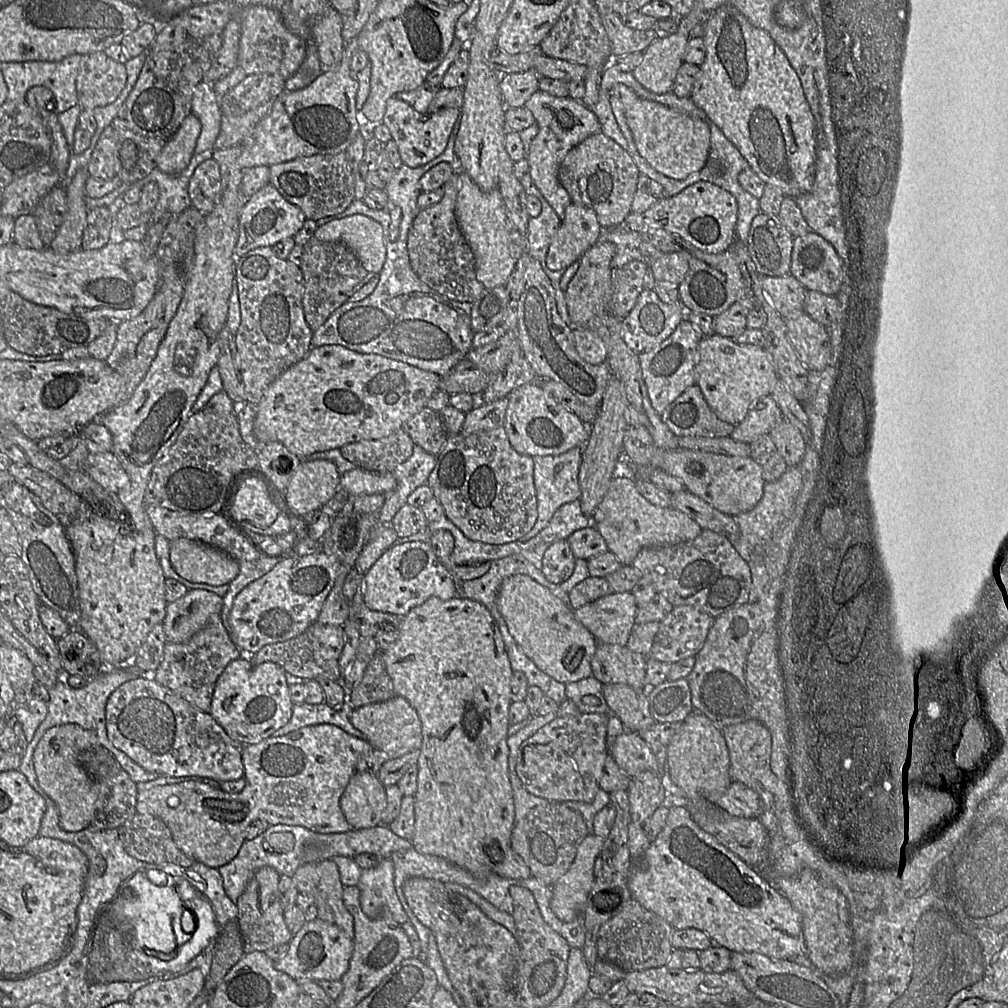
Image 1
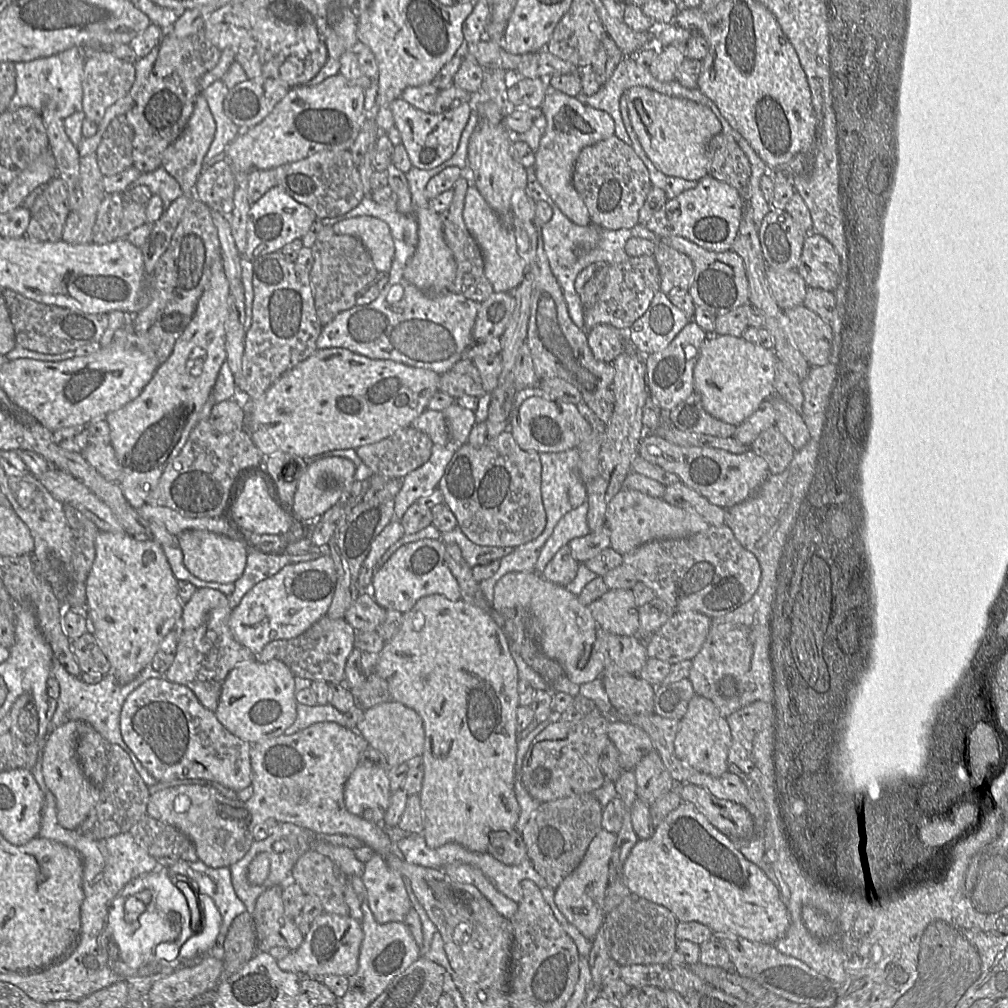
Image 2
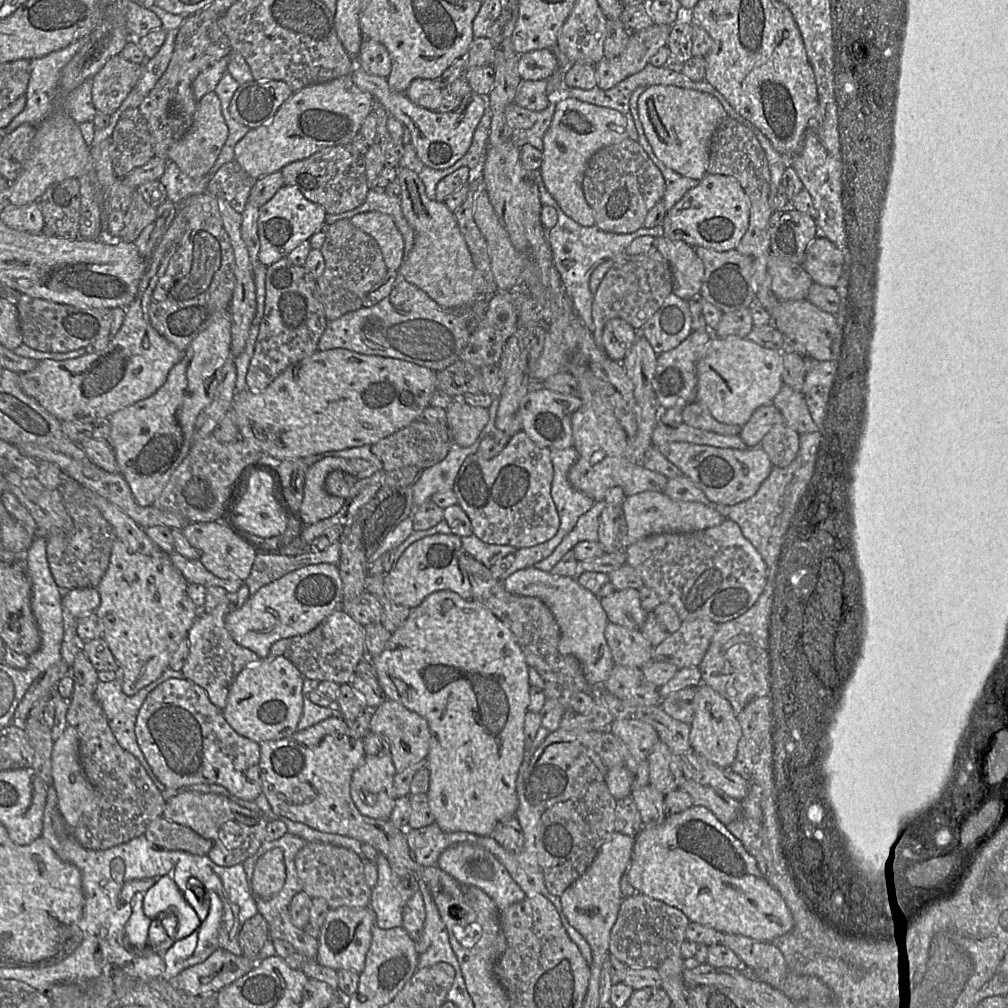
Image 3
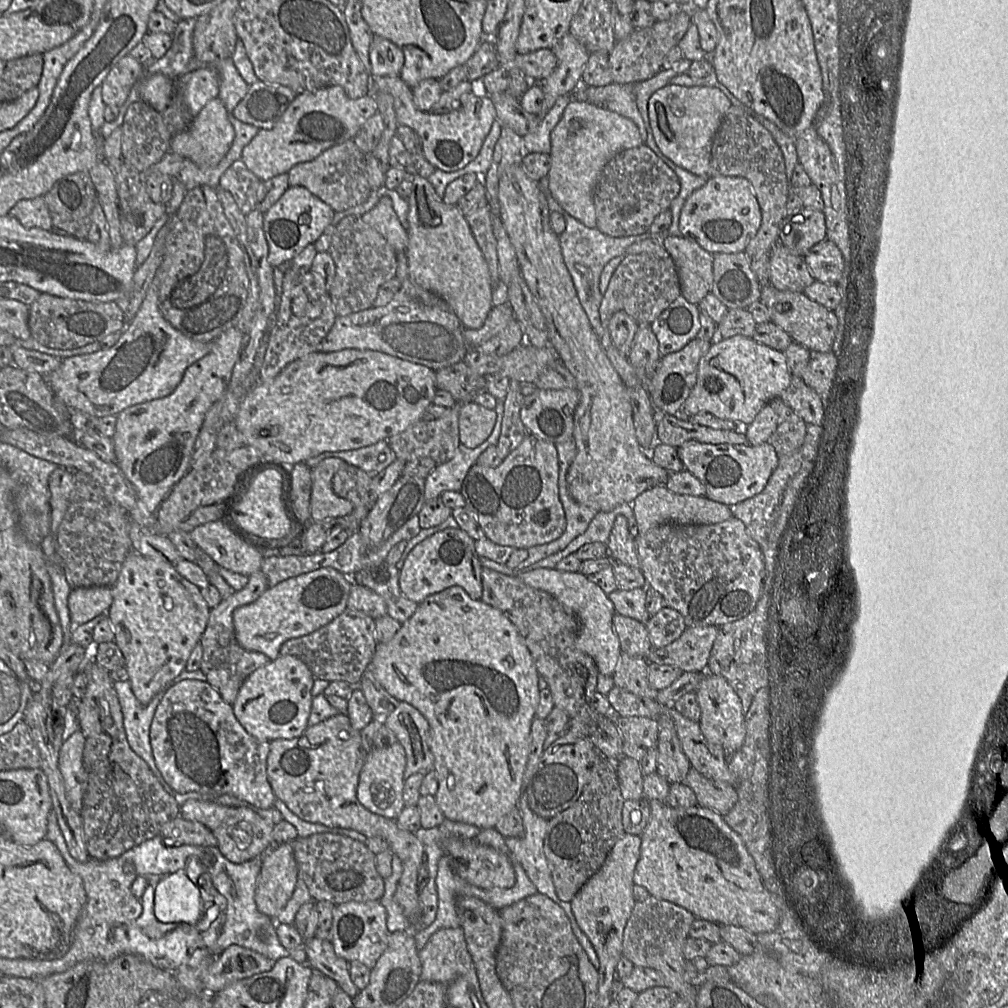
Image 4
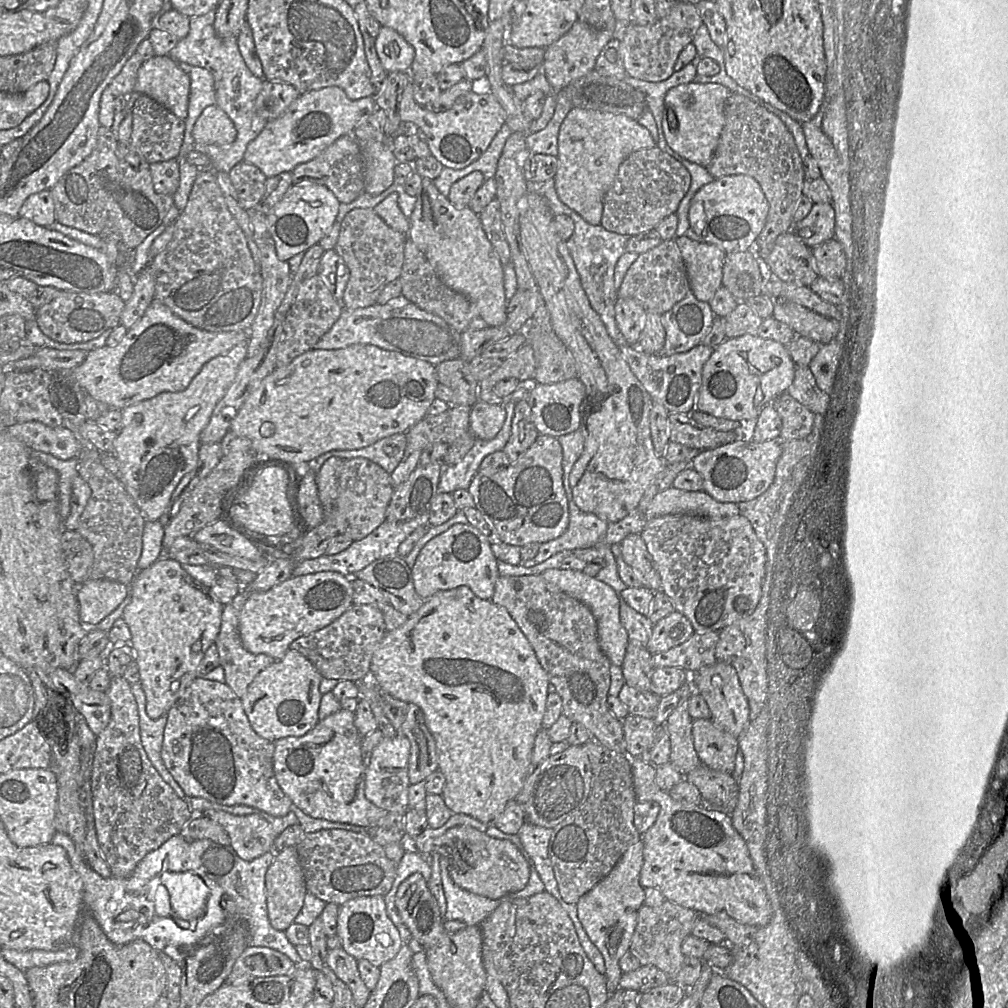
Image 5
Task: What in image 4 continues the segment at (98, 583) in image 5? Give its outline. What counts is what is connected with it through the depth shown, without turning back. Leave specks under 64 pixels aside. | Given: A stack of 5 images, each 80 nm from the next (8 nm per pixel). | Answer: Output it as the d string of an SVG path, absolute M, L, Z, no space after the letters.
M93 586L72 589L68 597L70 620L75 625L106 615L113 601L111 587Z

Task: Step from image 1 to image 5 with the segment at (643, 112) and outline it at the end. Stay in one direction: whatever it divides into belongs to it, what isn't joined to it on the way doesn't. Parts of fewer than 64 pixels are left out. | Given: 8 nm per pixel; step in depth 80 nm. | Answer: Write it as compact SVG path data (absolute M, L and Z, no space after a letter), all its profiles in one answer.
M687 83L671 88L665 95L665 114L661 129L668 146L684 159L708 167L725 125L725 104L732 92L719 83Z

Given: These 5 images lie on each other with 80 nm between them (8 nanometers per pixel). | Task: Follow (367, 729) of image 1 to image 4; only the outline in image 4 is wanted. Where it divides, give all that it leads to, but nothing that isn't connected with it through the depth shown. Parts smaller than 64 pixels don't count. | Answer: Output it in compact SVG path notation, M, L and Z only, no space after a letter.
M399 702L383 724L394 733L404 748L405 779L415 773L424 774L432 770L434 758L430 749L429 724L416 708L406 702Z

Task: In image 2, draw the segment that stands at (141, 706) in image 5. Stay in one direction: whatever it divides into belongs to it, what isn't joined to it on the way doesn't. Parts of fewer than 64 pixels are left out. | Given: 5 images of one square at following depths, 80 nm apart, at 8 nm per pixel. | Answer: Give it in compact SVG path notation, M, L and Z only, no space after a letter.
M53 657L52 676L59 685L59 696L56 699L55 712L48 724L48 730L52 727L69 721L82 721L92 726L103 738L110 743L121 746L127 753L132 751L125 744L120 730L120 714L123 703L127 696L141 685L144 681L154 676L154 670L148 665L132 681L126 684L119 684L113 673L105 674L102 680L96 684L86 684L79 678L72 676L57 660Z

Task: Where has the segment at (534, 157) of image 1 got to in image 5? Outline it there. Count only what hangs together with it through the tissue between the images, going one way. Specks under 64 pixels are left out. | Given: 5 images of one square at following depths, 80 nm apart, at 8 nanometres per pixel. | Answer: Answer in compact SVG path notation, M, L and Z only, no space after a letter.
M571 108L558 133L558 170L553 180L560 200L588 223L600 225L604 195L622 162L635 151L655 146L650 131L624 114Z

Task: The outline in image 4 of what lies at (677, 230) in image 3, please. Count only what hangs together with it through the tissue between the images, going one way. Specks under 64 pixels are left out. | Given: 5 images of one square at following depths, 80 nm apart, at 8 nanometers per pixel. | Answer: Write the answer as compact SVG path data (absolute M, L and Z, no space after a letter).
M711 176L685 201L678 233L696 241L710 253L744 252L756 235L762 213L751 182L741 176Z

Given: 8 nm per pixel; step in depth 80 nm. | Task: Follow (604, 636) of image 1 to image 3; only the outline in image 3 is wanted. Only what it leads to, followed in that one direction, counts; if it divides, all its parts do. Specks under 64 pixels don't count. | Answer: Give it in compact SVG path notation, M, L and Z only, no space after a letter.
M638 589L614 590L600 599L608 622L633 630L641 630L647 612L642 608Z

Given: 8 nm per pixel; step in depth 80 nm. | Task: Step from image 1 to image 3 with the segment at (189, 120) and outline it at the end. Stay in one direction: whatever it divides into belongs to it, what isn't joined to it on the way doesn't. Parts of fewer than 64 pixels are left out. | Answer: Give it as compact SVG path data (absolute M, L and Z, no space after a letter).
M214 92L205 94L197 101L196 112L190 128L169 149L166 159L192 178L207 174L214 166L228 137L228 127L221 110L221 103Z

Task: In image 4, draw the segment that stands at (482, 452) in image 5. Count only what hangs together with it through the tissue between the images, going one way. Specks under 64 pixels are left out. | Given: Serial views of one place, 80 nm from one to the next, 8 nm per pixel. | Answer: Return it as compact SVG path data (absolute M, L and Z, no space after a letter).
M498 400L495 408L496 424L488 439L474 448L459 445L455 455L449 461L437 465L425 478L426 500L439 497L445 491L459 491L470 470L477 463L480 454L490 445L496 445L501 430L503 416L503 401Z

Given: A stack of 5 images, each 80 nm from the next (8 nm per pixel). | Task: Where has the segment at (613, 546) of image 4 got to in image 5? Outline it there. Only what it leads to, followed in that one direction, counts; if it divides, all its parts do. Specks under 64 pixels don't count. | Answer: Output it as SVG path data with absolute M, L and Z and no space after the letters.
M639 534L625 537L618 545L618 551L625 563L634 570L643 587L653 592L662 591L660 575L644 540Z

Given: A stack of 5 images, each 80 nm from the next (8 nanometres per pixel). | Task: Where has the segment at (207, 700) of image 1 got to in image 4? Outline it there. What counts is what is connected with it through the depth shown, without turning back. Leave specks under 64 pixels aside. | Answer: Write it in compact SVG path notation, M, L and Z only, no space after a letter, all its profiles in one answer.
M256 571L249 576L246 586L224 598L216 607L210 610L206 628L199 640L202 648L202 658L199 670L205 675L209 683L229 704L237 697L239 689L245 679L256 669L266 665L270 659L260 653L242 648L236 638L233 626L233 611L241 606L254 602L261 594L270 588L267 577L261 571Z

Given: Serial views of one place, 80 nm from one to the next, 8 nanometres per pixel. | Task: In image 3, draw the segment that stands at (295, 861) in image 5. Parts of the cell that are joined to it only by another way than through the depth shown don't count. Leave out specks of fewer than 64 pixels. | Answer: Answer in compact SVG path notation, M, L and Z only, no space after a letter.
M276 847L257 860L251 876L252 892L258 897L270 899L283 888L285 879L283 850Z

